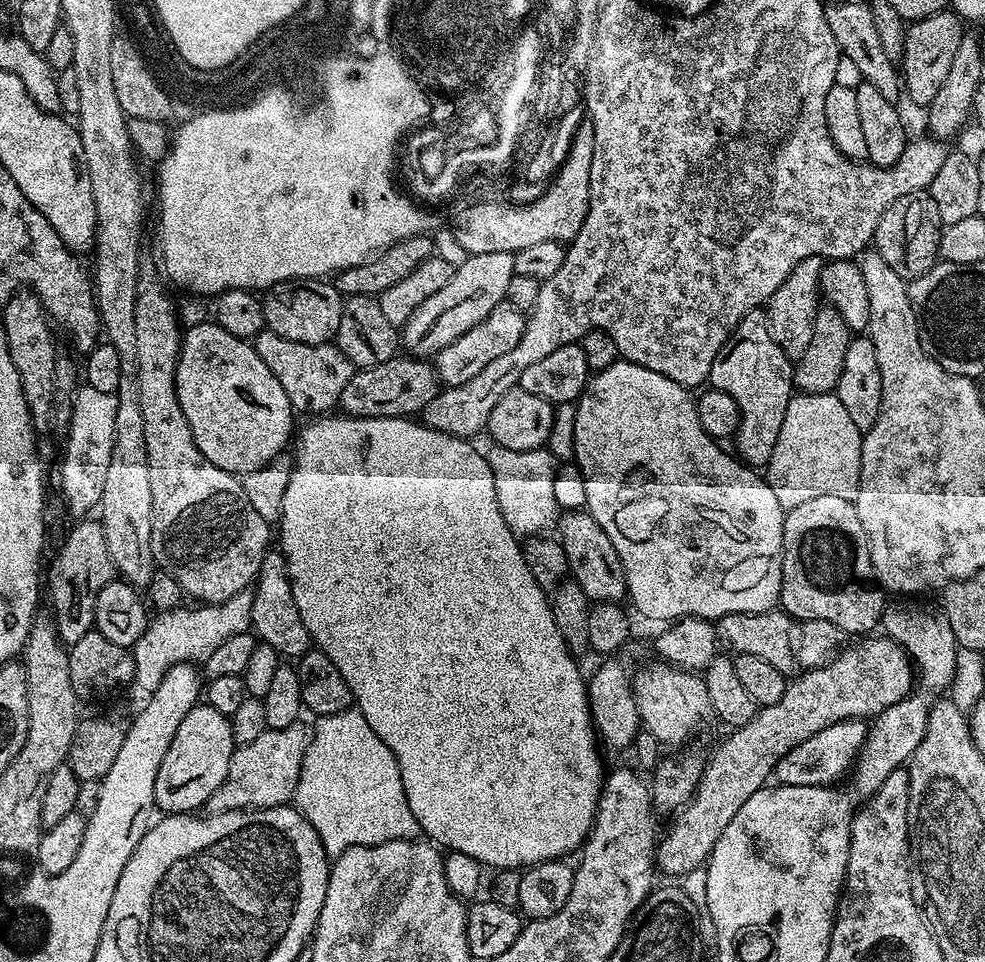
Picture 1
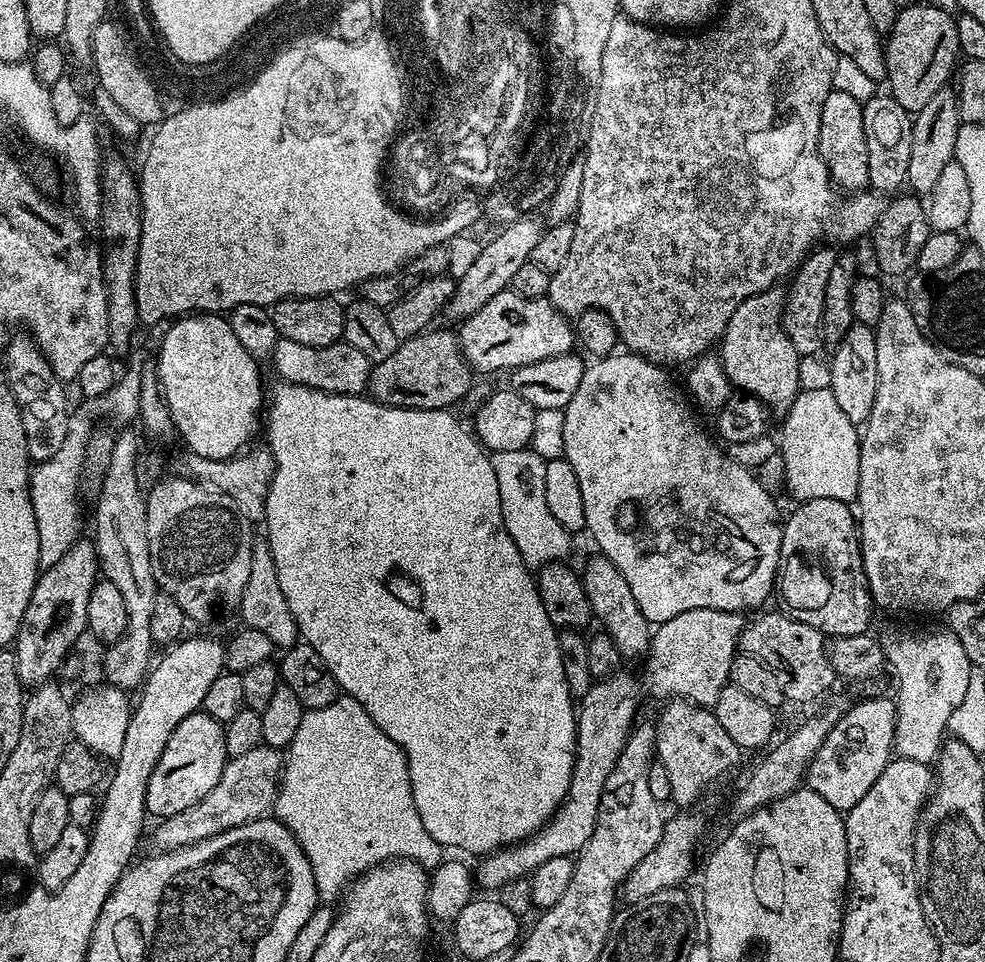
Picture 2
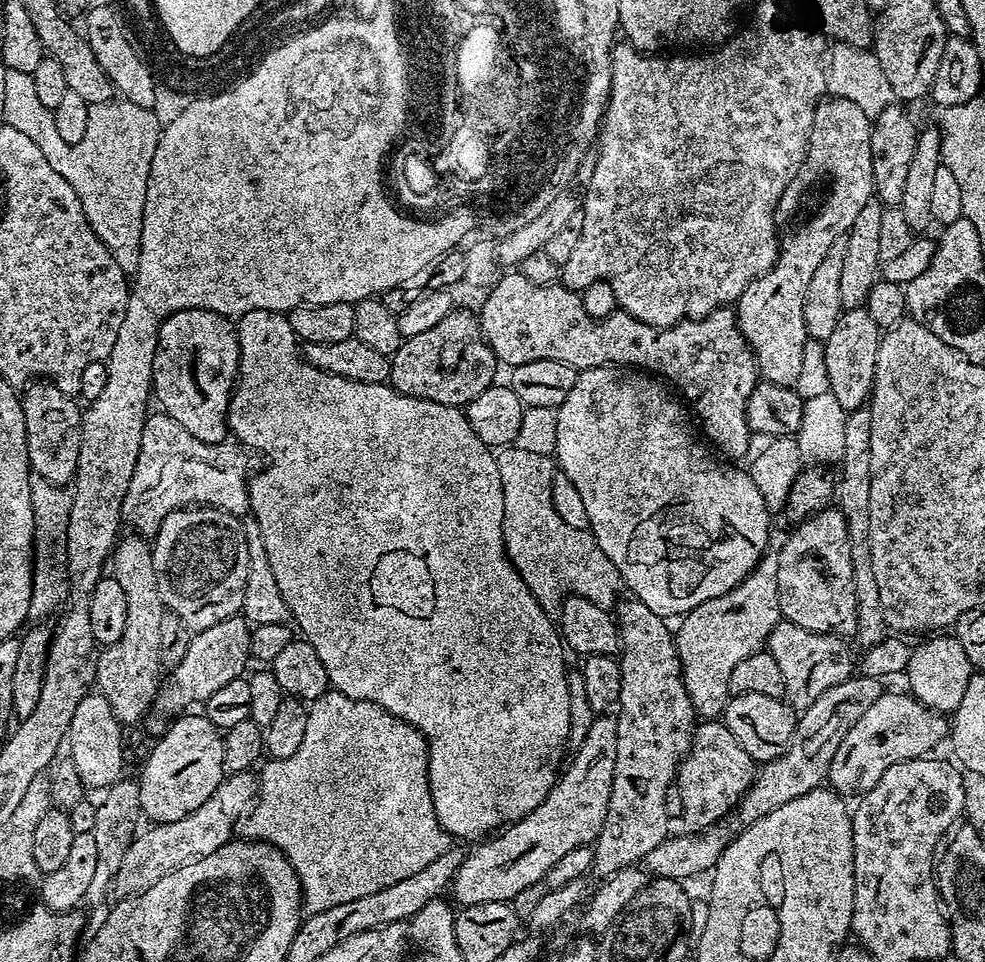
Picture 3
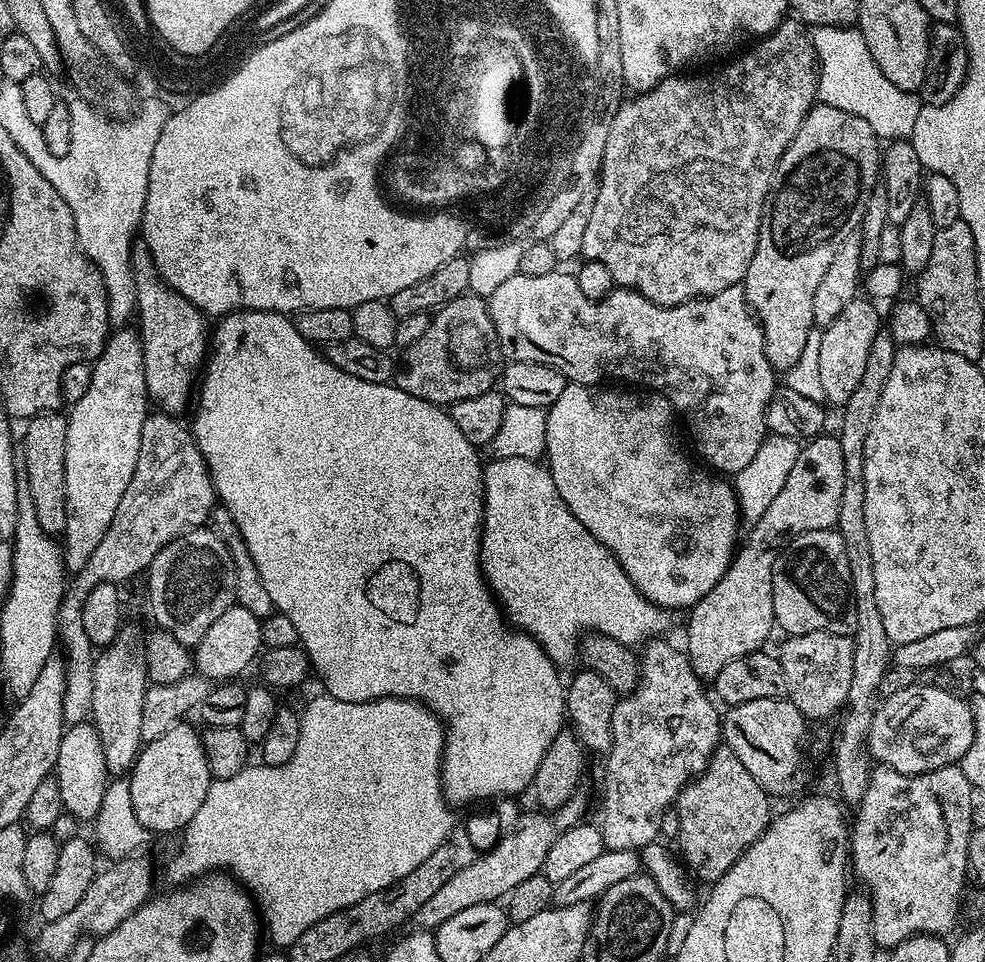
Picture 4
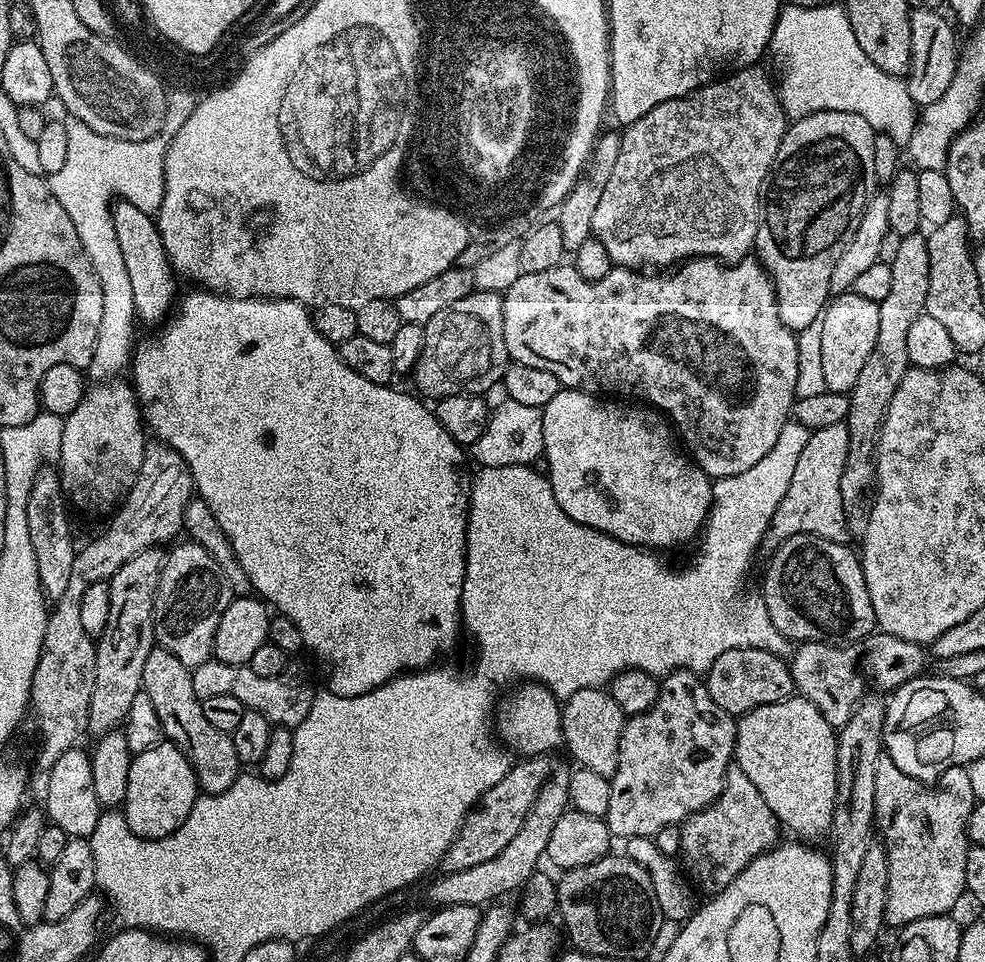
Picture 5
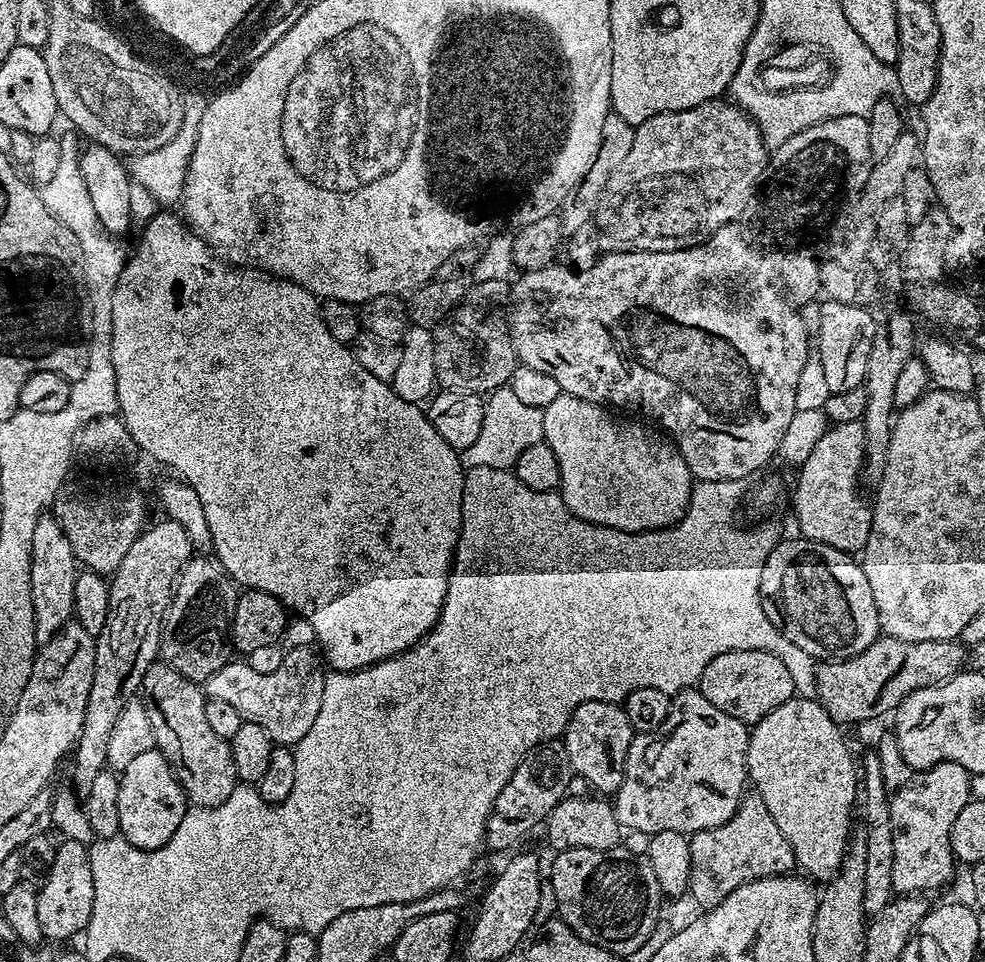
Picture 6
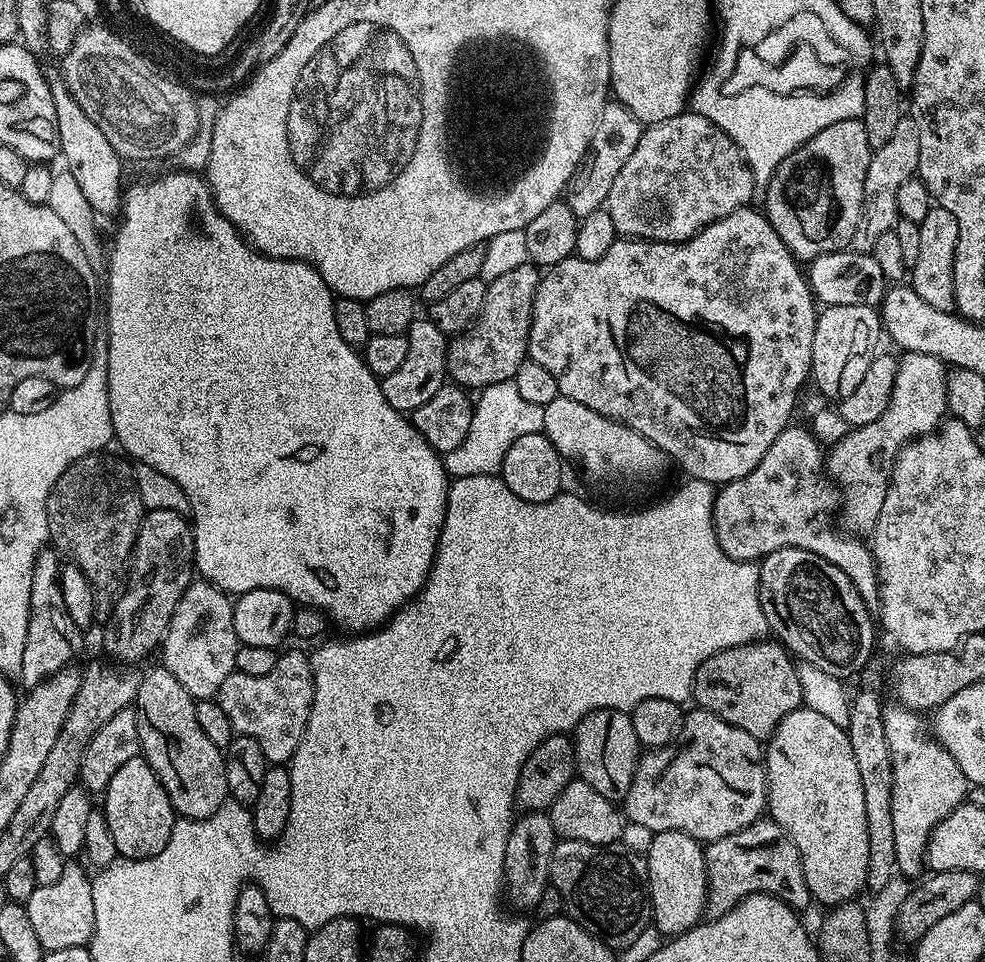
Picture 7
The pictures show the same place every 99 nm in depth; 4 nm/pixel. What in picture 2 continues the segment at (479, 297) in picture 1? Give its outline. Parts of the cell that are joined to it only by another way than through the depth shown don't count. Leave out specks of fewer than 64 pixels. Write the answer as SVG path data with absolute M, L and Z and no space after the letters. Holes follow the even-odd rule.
M523 218L512 223L505 223L500 233L493 238L489 244L485 243L480 249L478 258L474 258L474 266L462 274L462 278L456 281L456 293L450 298L446 307L446 316L455 322L462 322L470 314L474 314L494 294L505 291L511 285L514 274L523 264L529 263L532 258L534 246L538 246L538 238L542 231L542 224L532 220L534 218Z

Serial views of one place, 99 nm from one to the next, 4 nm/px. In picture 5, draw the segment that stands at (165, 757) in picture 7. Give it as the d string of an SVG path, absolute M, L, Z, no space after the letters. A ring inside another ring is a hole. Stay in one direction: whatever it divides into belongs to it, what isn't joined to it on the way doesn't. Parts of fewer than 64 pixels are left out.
M154 646L146 658L146 667L142 669L142 682L143 695L148 695L148 700L152 703L151 711L156 712L160 719L161 733L168 734L172 724L180 731L179 739L186 749L188 760L192 763L199 791L209 796L222 794L222 790L226 790L242 775L242 765L238 758L238 750L234 750L231 735L218 730L218 726L213 726L206 719L204 705L195 696L190 669L178 662L178 658L170 654L170 650Z

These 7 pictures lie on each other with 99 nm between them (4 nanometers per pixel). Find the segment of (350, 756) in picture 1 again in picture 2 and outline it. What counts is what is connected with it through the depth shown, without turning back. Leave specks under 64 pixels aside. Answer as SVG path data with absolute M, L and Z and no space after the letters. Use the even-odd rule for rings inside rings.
M343 694L337 696L334 702L330 702L330 706L309 708L305 711L302 722L298 725L298 734L294 734L292 743L286 749L284 770L280 777L280 791L276 794L274 805L274 816L296 835L297 842L302 846L302 850L310 862L310 870L314 870L316 895L324 902L339 901L348 885L356 877L378 864L386 864L389 860L411 860L413 864L420 864L426 870L431 870L437 868L446 856L445 849L434 838L430 838L430 834L426 834L426 830L422 826L422 818L418 818L418 806L414 806L414 798L410 790L410 770L408 769L408 760L404 757L404 751L398 746L398 742L394 742L394 738L382 734L382 730L378 730L378 726L374 726L374 718L370 718L370 714L366 714L366 710L357 700Z

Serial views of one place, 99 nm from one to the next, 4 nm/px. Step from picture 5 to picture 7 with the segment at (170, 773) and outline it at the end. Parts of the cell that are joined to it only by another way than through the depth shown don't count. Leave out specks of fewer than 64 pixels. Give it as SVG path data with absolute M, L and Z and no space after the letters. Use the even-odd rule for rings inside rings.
M137 754L122 762L114 775L107 777L106 783L108 789L104 792L102 811L110 830L110 838L114 838L117 857L149 860L152 856L157 856L166 842L170 842L170 834L178 817L154 770L146 763L143 755Z

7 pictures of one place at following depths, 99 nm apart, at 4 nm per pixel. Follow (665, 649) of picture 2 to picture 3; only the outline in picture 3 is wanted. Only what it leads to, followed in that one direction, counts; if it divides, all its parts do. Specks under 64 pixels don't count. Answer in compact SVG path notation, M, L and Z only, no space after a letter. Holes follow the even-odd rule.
M769 546L756 568L734 590L726 590L702 606L685 612L679 621L680 629L674 632L677 649L682 650L682 675L692 709L697 717L716 718L727 706L730 693L730 674L742 658L761 651L767 643L774 626L782 619L776 593L776 575L780 549Z

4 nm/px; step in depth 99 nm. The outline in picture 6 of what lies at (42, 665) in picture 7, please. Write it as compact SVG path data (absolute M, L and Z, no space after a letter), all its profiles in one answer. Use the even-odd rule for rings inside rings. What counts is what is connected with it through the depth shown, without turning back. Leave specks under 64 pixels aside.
M41 514L34 522L34 539L30 541L30 602L34 606L34 630L37 645L44 644L64 629L73 619L74 582L78 575L78 561L62 526L56 517Z

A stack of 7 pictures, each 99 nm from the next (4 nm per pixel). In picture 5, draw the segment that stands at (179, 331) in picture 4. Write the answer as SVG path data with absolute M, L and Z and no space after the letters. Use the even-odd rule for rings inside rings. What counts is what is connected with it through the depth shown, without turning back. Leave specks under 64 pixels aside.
M117 199L112 205L112 221L114 222L115 239L122 250L122 258L126 262L126 274L130 277L130 287L134 290L137 317L143 323L145 320L148 324L154 323L155 320L163 321L177 303L178 277L172 270L172 263L168 261L155 219L149 213L138 210L136 203L131 204Z

